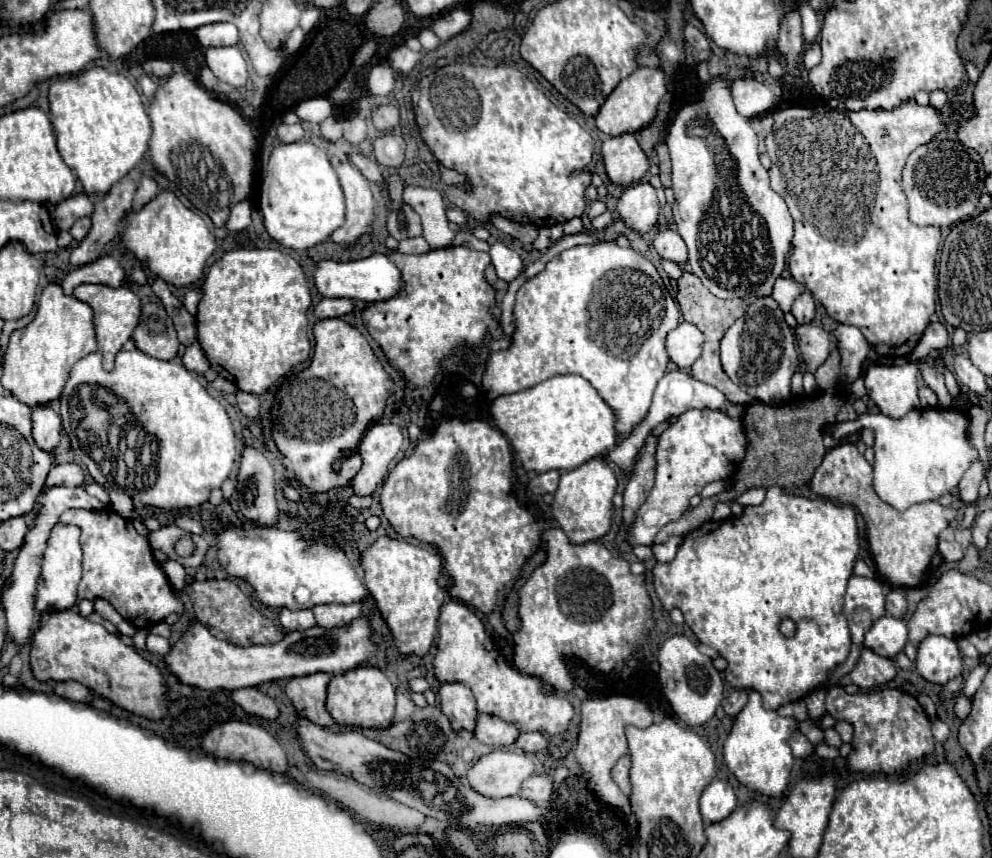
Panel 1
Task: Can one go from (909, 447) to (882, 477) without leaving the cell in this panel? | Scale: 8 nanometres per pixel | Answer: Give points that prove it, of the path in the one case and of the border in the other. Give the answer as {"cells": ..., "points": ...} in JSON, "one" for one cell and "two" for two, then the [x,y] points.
{"cells":"one","points":[[899,465]]}

